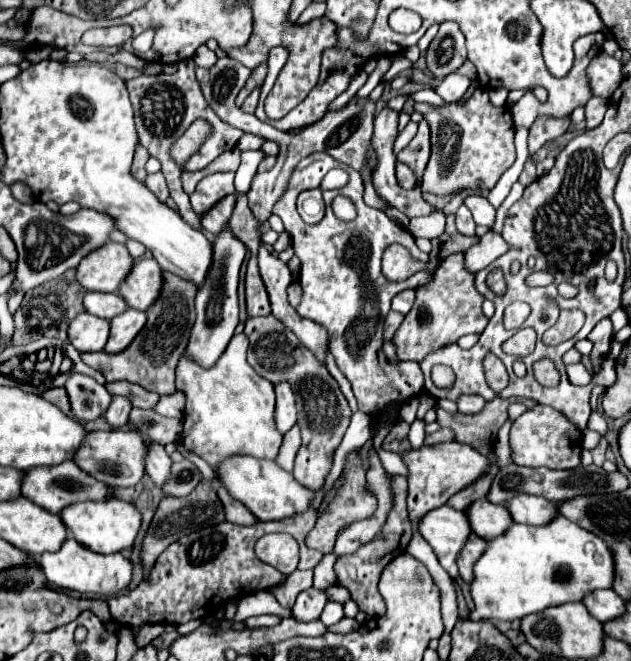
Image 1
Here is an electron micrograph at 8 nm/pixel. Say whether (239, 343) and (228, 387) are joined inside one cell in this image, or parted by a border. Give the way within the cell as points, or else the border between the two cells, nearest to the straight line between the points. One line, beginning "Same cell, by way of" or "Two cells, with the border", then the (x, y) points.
Same cell, by way of (235, 365)

